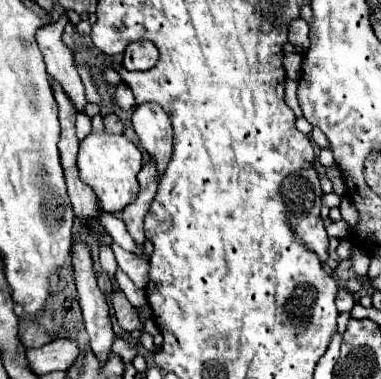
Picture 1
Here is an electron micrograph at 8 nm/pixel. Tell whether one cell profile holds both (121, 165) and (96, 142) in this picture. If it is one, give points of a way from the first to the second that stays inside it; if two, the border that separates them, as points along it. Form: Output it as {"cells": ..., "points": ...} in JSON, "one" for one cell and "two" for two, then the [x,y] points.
{"cells":"one","points":[[104,159]]}

